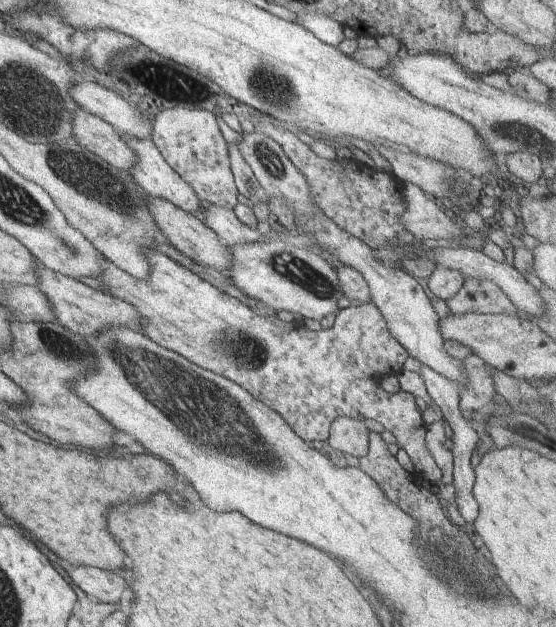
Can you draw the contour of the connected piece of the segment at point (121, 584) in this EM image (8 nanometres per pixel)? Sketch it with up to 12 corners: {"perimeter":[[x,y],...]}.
{"perimeter":[[67,566],[86,595],[119,602],[129,584],[115,571]]}

